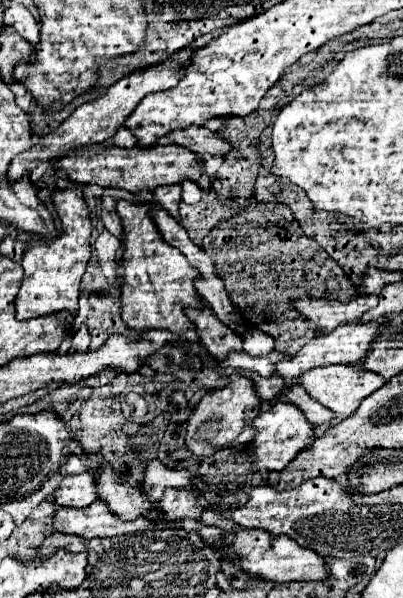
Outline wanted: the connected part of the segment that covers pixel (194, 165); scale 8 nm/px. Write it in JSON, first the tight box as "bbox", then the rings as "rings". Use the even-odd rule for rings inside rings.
{"bbox":[57,144,213,194],"rings":[[[177,144],[153,146],[153,150],[119,148],[119,146],[111,146],[105,150],[81,148],[81,150],[75,150],[75,156],[61,158],[57,166],[63,168],[73,182],[97,184],[103,188],[123,188],[133,194],[141,190],[155,190],[165,184],[181,184],[183,180],[193,180],[203,190],[209,190],[213,184],[213,178],[203,172],[203,158]]]}

